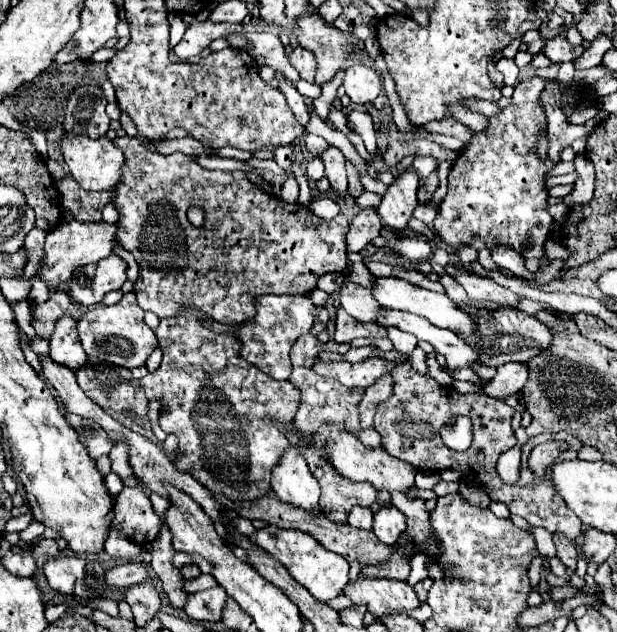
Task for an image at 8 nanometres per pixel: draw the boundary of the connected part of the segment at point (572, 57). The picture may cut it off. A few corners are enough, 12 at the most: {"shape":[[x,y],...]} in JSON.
{"shape":[[548,39],[544,55],[552,63],[576,61],[582,47],[566,39]]}

